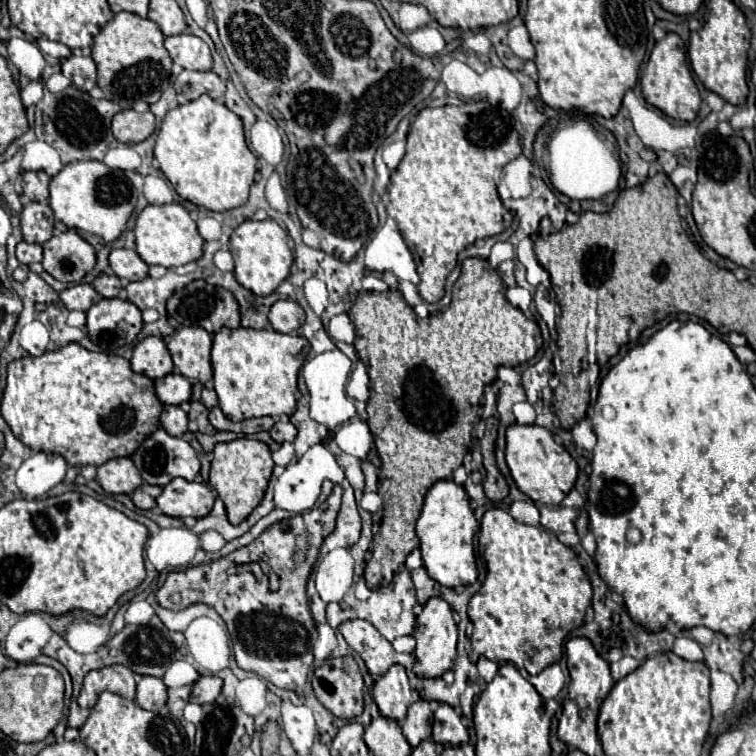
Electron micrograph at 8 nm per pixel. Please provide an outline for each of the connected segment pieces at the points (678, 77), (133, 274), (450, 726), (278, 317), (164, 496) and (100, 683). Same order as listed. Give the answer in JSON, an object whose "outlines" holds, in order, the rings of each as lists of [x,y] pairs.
{"outlines":[[[[667,33],[661,41],[655,43],[651,57],[645,65],[645,71],[641,75],[641,89],[643,89],[645,101],[661,109],[665,115],[679,121],[689,121],[689,123],[697,117],[701,97],[685,61],[685,45],[677,33]]],[[[113,249],[109,263],[115,275],[127,281],[139,281],[149,275],[149,265],[133,249]]],[[[439,705],[433,715],[433,741],[445,747],[465,745],[469,741],[469,733],[461,723],[461,717],[449,705]]],[[[283,299],[271,307],[269,323],[279,333],[295,333],[305,323],[305,311],[297,301]]],[[[171,479],[157,497],[157,507],[169,517],[205,517],[213,509],[215,493],[206,483]]],[[[109,665],[109,667],[87,673],[79,699],[77,699],[79,707],[91,709],[103,691],[111,691],[133,701],[135,699],[135,673],[123,665]]]]}

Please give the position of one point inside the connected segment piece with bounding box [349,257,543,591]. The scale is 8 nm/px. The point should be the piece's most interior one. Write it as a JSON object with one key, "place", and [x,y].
{"place":[427,374]}

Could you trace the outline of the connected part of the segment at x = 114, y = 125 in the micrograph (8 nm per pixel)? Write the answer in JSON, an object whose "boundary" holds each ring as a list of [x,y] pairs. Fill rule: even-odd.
{"boundary":[[[133,109],[119,111],[111,121],[111,132],[121,143],[141,143],[155,131],[155,115],[151,111],[137,113]]]}

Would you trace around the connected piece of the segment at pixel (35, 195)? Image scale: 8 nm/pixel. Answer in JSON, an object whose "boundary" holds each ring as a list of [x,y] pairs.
{"boundary":[[[25,171],[23,173],[23,195],[31,201],[49,201],[49,175],[45,171]]]}

